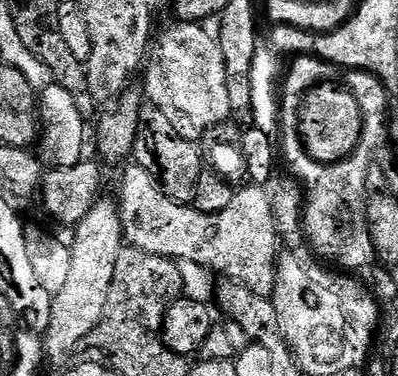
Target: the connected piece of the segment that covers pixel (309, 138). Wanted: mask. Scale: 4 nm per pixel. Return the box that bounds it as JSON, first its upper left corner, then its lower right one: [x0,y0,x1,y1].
[298,81,363,163]

